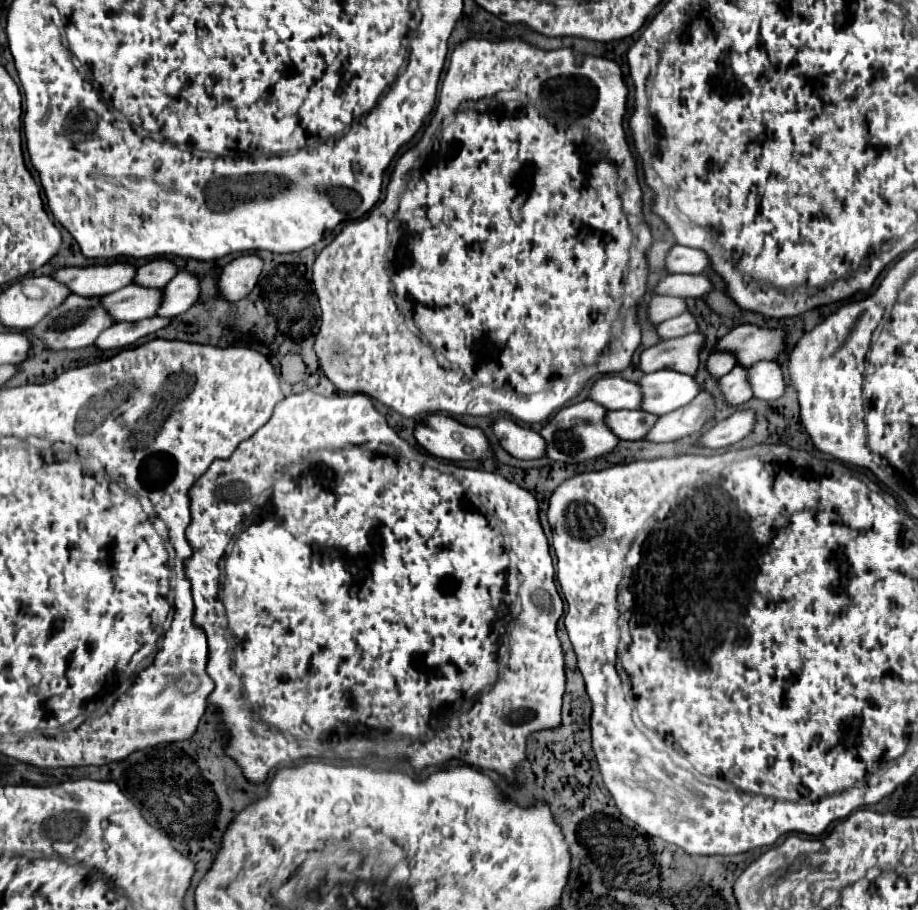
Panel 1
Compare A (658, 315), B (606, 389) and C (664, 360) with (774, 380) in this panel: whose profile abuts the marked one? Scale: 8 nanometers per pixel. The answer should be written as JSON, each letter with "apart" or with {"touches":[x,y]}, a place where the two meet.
{"A":"apart","B":"apart","C":"apart"}

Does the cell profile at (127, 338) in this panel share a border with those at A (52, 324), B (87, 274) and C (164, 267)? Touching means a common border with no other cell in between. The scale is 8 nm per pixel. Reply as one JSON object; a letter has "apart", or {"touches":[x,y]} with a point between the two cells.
{"A":{"touches":[100,333]},"B":"apart","C":"apart"}

